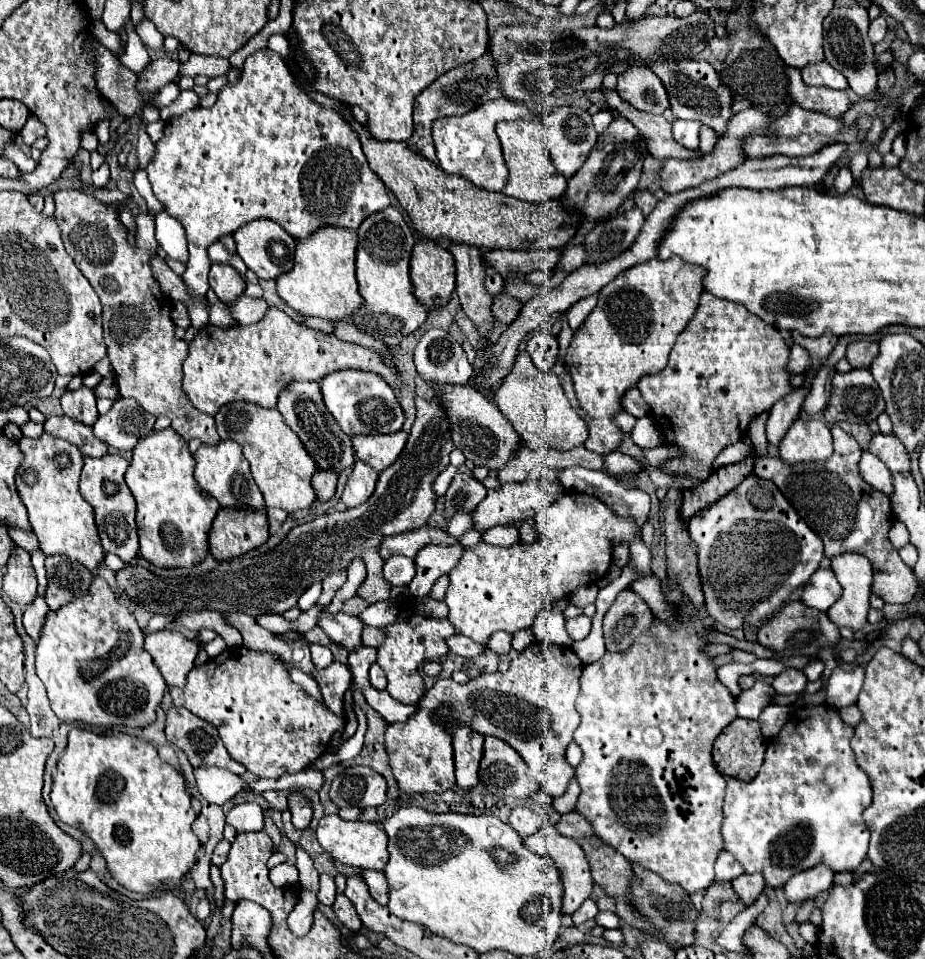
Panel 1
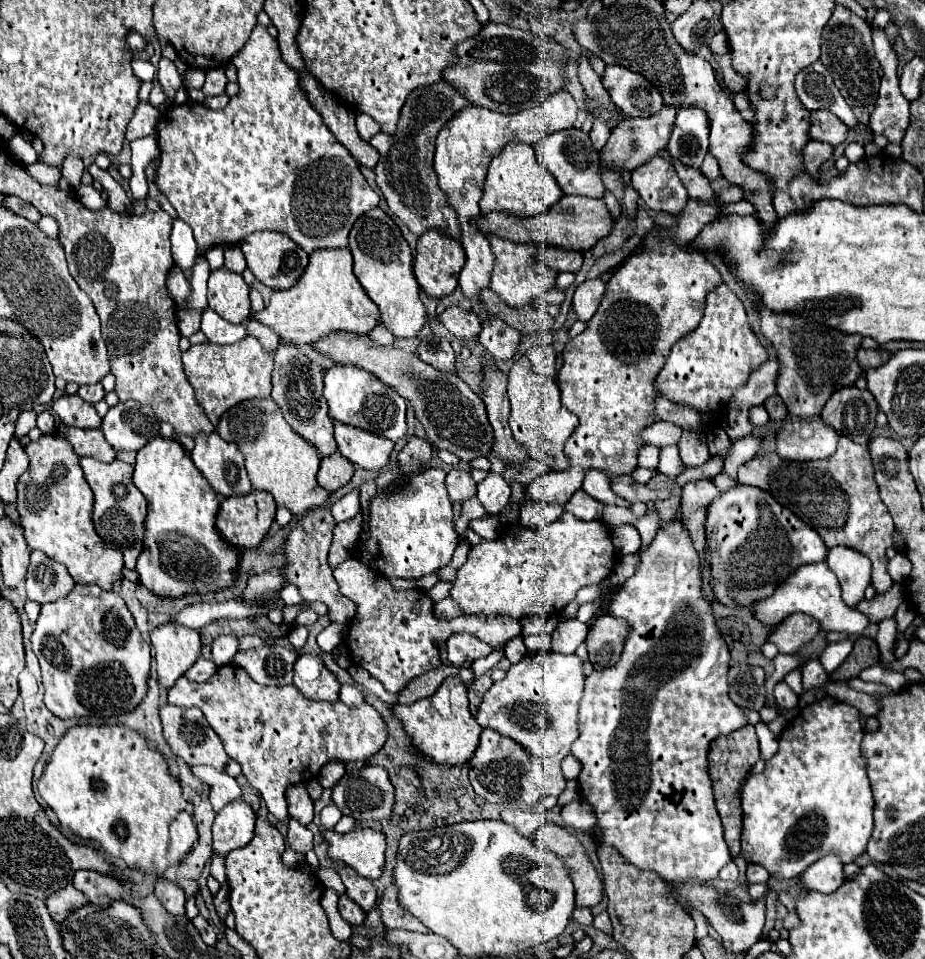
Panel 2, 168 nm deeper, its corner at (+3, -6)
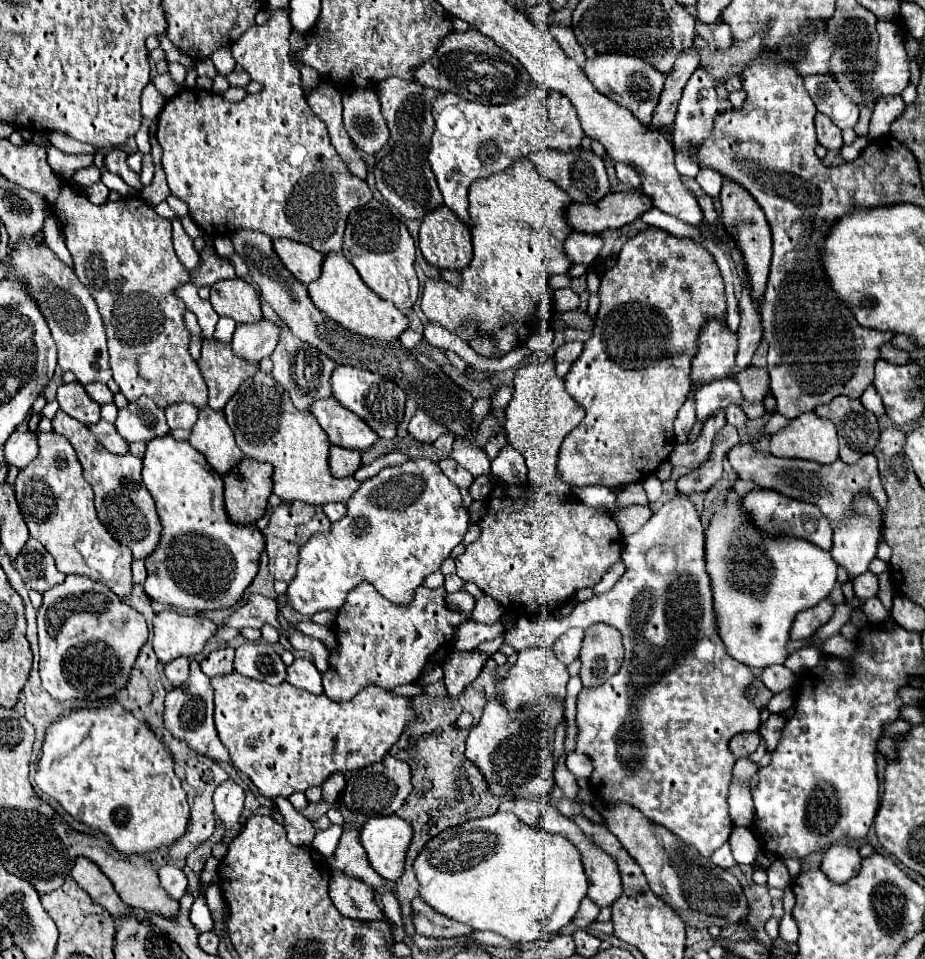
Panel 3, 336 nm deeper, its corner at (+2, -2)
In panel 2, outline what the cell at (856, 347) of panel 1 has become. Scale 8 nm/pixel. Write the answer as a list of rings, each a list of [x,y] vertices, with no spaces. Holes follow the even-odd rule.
[[[859,349],[859,365],[863,365],[863,369],[871,369],[871,367],[879,367],[883,365],[891,353],[885,349]]]

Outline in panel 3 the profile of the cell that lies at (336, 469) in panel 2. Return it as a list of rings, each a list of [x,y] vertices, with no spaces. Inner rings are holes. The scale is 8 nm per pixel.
[[[330,447],[330,473],[334,477],[350,477],[360,467],[360,451],[344,449],[344,447]]]

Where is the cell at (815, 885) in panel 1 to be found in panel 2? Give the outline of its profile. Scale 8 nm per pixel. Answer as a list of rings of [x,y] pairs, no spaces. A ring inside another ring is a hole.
[[[835,855],[821,857],[801,875],[801,883],[807,889],[815,889],[819,893],[833,893],[843,885],[843,881],[845,881],[843,863]]]

